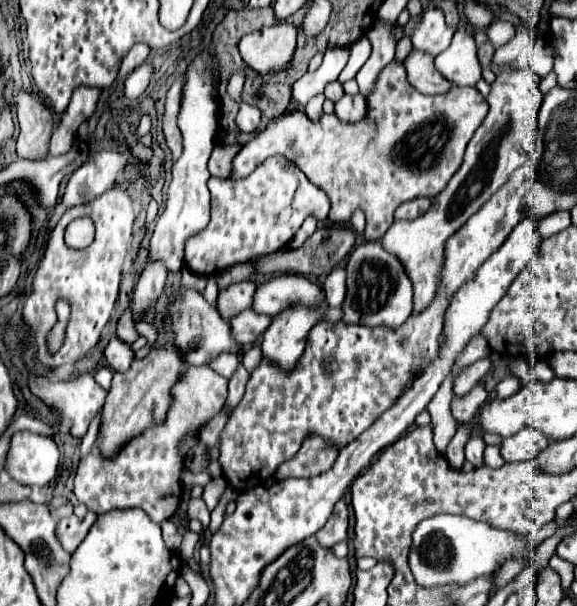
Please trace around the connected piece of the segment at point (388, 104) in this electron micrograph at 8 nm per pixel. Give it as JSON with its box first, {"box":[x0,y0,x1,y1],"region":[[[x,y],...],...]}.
{"box":[231,60,487,240],"region":[[[393,60],[389,62],[375,80],[371,94],[367,96],[367,114],[357,122],[341,122],[335,114],[321,114],[317,122],[313,122],[303,110],[291,110],[279,114],[275,120],[267,124],[263,132],[259,132],[253,140],[241,146],[241,150],[233,158],[231,180],[239,180],[249,176],[265,158],[269,156],[285,156],[295,166],[303,170],[303,174],[321,188],[329,200],[331,210],[327,220],[331,224],[349,224],[351,214],[361,208],[367,218],[365,240],[381,240],[387,228],[393,224],[393,212],[399,204],[413,198],[435,198],[439,190],[447,186],[451,176],[459,170],[465,154],[465,146],[471,140],[473,132],[479,128],[483,118],[487,116],[487,102],[473,86],[453,86],[449,92],[439,96],[425,96],[411,90],[407,76],[403,74],[403,64]]]}

